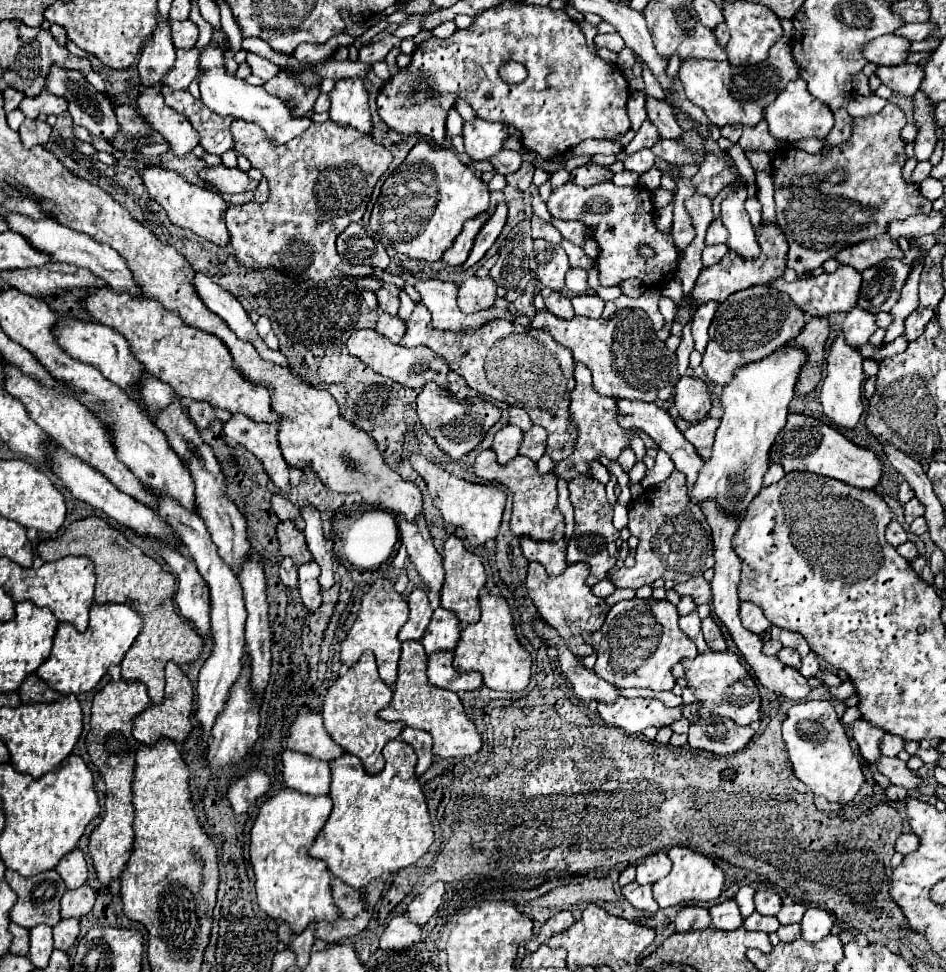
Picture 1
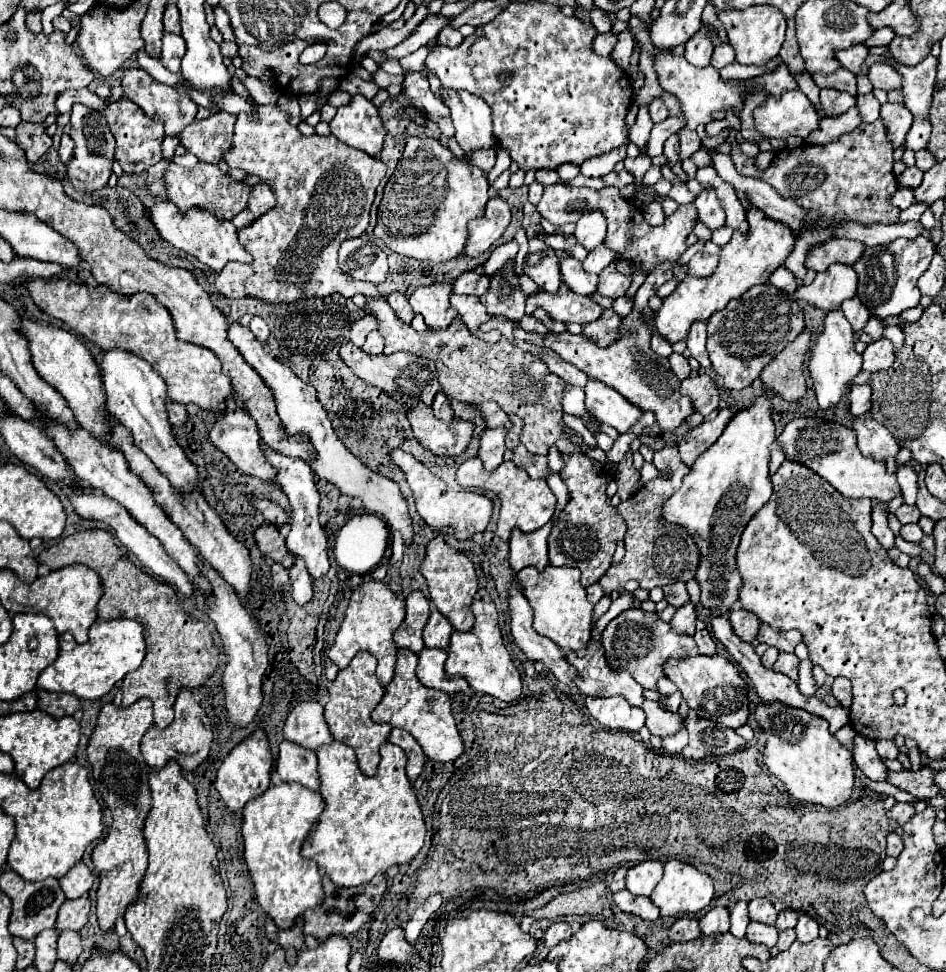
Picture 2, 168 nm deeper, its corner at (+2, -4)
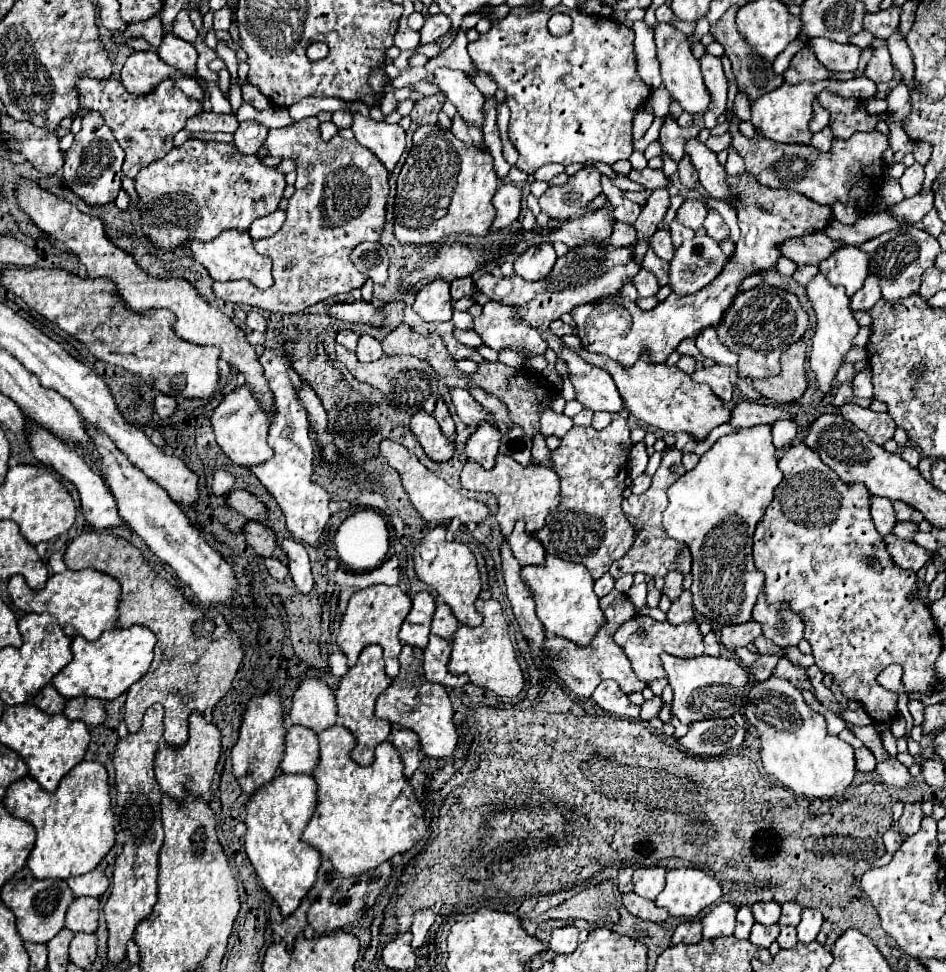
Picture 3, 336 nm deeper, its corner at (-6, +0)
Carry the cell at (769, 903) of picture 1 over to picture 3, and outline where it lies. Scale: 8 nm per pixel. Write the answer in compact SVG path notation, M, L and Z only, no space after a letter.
M757 902L751 906L751 910L753 910L755 922L765 924L765 926L777 924L777 920L781 916L781 906L777 902Z

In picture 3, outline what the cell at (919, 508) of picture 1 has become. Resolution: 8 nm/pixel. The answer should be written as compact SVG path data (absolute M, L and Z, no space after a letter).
M893 502L895 506L895 514L897 514L897 520L911 520L915 524L919 524L923 520L923 514L917 514L917 510L913 510L909 504L905 502Z

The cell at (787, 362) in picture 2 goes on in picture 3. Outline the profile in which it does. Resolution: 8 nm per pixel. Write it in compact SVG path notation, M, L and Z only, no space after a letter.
M799 340L781 356L781 372L773 378L753 380L753 388L775 404L787 404L803 396L807 388L805 378L805 342Z

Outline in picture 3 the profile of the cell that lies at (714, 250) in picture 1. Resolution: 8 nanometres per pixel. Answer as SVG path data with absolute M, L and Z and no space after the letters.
M695 234L691 240L685 240L685 242L677 248L675 256L671 258L671 262L669 262L669 282L667 282L667 286L669 286L671 292L677 294L679 298L689 296L689 294L695 294L695 292L699 292L701 288L705 288L707 284L711 284L711 282L721 274L721 270L725 268L725 262L727 262L727 256L725 256L723 250L719 248L719 244L713 242L713 238Z

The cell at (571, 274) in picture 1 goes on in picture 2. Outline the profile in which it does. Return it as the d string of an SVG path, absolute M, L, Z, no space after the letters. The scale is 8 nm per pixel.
M561 258L561 274L563 274L563 282L569 286L569 290L577 292L577 294L593 294L597 288L597 276L595 274L587 274L581 268L581 262L575 258Z

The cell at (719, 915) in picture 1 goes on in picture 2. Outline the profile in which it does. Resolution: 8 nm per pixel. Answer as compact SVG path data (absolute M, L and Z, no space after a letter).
M711 908L705 916L699 918L703 934L717 934L729 930L729 910L727 908Z

